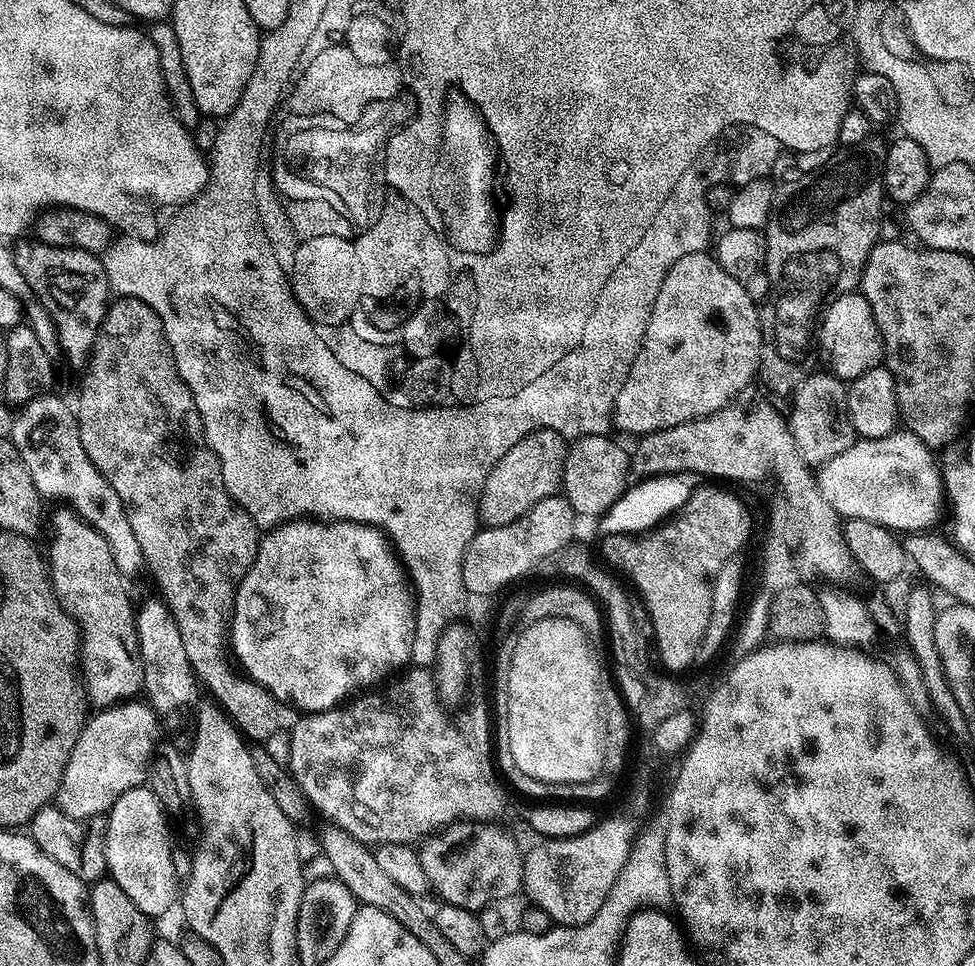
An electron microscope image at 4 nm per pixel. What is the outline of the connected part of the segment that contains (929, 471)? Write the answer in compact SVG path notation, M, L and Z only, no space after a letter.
M907 430L894 431L886 438L857 439L850 450L842 450L838 458L830 458L830 462L819 467L820 493L826 502L830 502L836 515L844 520L866 518L866 522L878 522L878 526L886 526L897 534L927 532L935 529L940 515L946 512L942 468L939 463L936 465L932 456L935 456L933 449Z

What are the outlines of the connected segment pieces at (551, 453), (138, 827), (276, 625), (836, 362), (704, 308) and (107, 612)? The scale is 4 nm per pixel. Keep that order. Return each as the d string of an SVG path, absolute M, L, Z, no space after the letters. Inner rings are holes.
M543 428L537 432L526 434L526 438L522 438L522 442L510 446L510 450L506 450L506 454L502 454L500 461L490 470L484 488L480 492L479 523L490 528L506 526L506 522L514 522L518 518L522 518L522 514L526 514L534 506L538 506L538 502L557 495L564 483L564 460L567 457L568 444L565 437L559 436L554 430Z
M141 786L122 794L118 802L106 813L108 829L106 830L106 862L108 863L107 875L122 888L126 898L142 912L144 916L155 918L167 910L171 904L178 900L178 877L172 861L174 841L168 833L169 817L151 787Z
M301 518L267 529L260 536L254 562L236 588L236 600L232 604L230 617L230 652L238 664L240 659L239 667L243 675L253 683L260 684L276 701L285 705L293 704L294 707L301 708L299 711L304 714L325 712L328 708L343 705L349 698L376 686L371 684L384 679L387 681L393 674L399 673L409 663L415 625L416 602L413 589L410 587L400 557L396 555L388 537L379 528L373 528L368 524L352 524L349 520L325 522L319 518Z
M858 290L842 294L826 310L824 319L820 321L818 348L827 371L845 382L856 380L866 370L877 367L882 360L880 331L874 322L874 314L870 310L870 302Z
M702 251L678 258L666 278L662 278L662 290L658 290L642 346L634 358L634 366L630 366L630 374L626 374L626 382L622 382L622 390L618 390L612 411L613 425L629 432L632 438L639 438L709 416L733 403L741 395L739 392L757 379L761 319L757 301L750 298L741 281L730 278L718 266L715 255Z
M67 506L57 507L57 512L52 516L52 541L48 544L48 552L46 548L46 567L50 573L50 583L52 585L52 591L57 600L59 600L61 606L64 607L64 611L72 615L72 619L75 620L77 626L80 628L80 650L78 653L78 672L82 677L82 687L84 689L84 695L91 707L96 710L103 708L111 708L114 704L122 704L133 699L132 696L136 691L141 691L142 688L142 665L140 663L140 645L136 643L136 617L134 615L134 603L128 597L128 592L124 589L126 584L125 577L121 576L116 571L114 566L114 560L110 554L110 548L106 546L106 540L102 538L100 534L92 526L90 526L77 512L72 511Z

